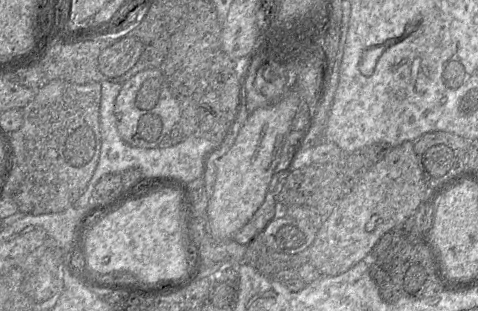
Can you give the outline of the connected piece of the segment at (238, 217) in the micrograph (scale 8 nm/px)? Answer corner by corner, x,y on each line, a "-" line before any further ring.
294,93
269,106
254,110
239,130
234,144
217,161
215,184
207,206
210,233
214,239
232,239
263,203
299,106
300,95

